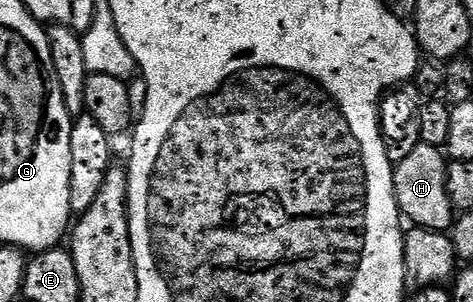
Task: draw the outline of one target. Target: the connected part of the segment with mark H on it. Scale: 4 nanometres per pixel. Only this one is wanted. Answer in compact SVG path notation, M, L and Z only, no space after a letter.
M418 144L406 159L395 162L392 178L396 202L401 214L412 220L413 226L423 229L451 230L454 224L454 208L450 195L447 193L447 173L449 162L445 154L429 145Z

